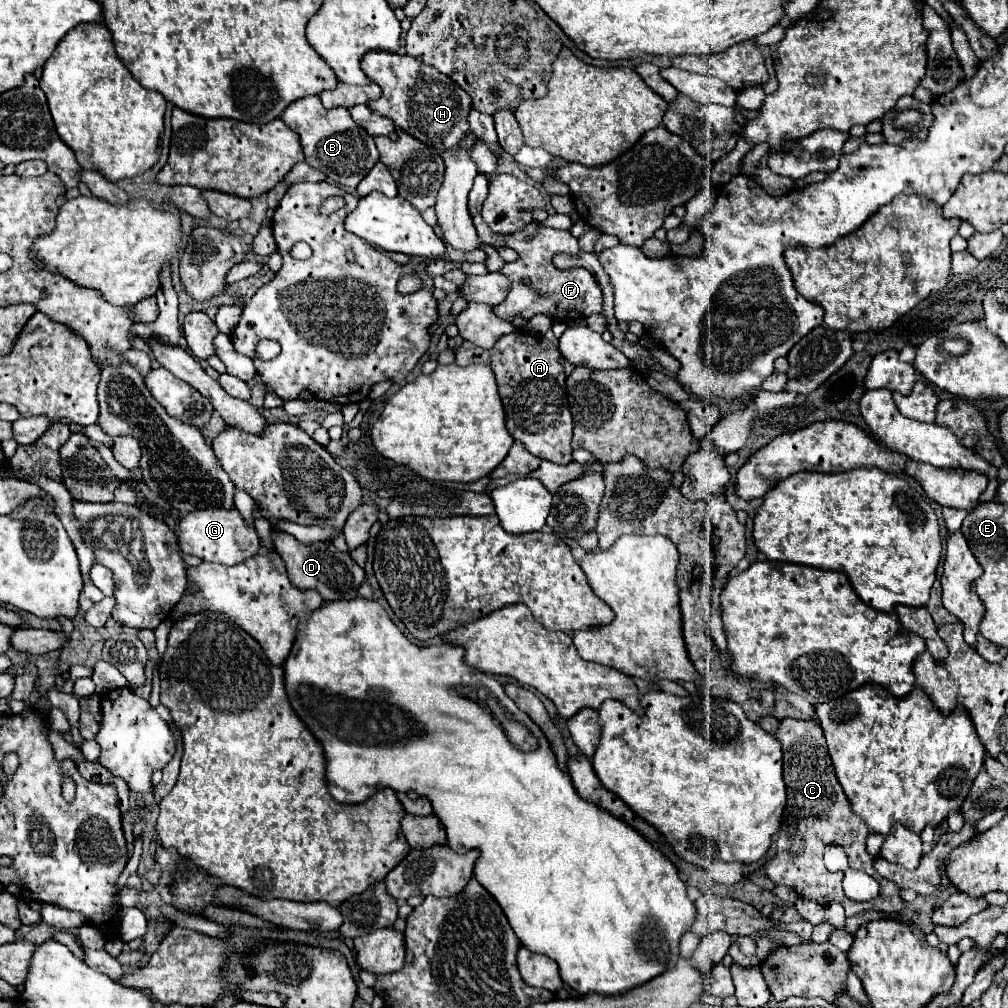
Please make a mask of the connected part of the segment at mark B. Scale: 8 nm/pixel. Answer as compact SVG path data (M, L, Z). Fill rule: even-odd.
M306 96L302 100L292 102L282 112L280 118L286 122L290 130L294 130L300 136L306 162L312 168L326 172L328 182L356 188L358 182L378 162L378 150L376 150L374 138L352 120L346 108L334 108L334 110L324 108L320 102L320 96Z

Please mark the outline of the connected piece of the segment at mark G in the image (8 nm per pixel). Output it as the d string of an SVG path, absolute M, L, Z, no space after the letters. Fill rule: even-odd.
M210 508L210 510L188 512L178 524L178 542L186 554L198 556L206 562L218 562L224 566L240 564L242 560L254 556L260 548L260 538L254 526L246 524L246 520L242 520L242 514L236 508L230 510Z

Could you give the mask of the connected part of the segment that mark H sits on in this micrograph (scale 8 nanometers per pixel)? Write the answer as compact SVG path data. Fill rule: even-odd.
M368 52L362 58L362 70L382 88L382 96L374 102L368 102L368 108L380 116L390 118L400 130L414 136L416 140L444 152L446 148L454 148L454 144L458 144L458 140L470 132L470 96L448 76L442 76L438 70L422 64L422 60L408 54L400 56L390 52Z

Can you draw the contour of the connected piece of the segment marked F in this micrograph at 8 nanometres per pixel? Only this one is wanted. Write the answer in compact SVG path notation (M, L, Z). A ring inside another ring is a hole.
M478 174L474 180L474 188L468 194L468 210L470 210L470 216L474 218L474 226L476 226L480 240L490 246L510 246L512 250L518 252L518 260L504 264L500 268L500 272L504 276L508 276L508 280L510 280L510 292L502 304L492 306L492 312L496 312L498 318L504 318L508 322L512 322L516 316L530 320L536 314L544 314L552 320L558 318L562 322L574 322L574 320L580 320L580 318L586 318L592 314L600 314L602 312L602 288L596 282L596 278L584 268L558 270L552 264L552 256L558 252L578 254L580 252L578 240L568 230L554 230L554 228L540 226L536 222L526 224L524 232L514 232L510 236L498 236L494 232L490 232L490 228L486 226L486 222L480 216L482 202L484 202L486 194L488 194L488 178L484 174ZM522 278L528 278L532 284L522 286L520 284Z

